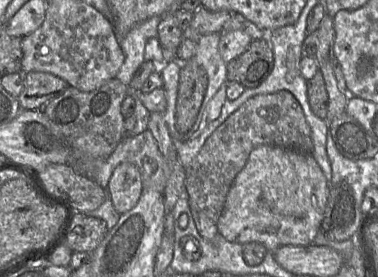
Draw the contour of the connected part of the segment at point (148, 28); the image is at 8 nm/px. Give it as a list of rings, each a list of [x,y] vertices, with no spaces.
[[[153,16],[132,28],[119,41],[120,48],[124,53],[124,62],[116,75],[124,85],[128,86],[133,75],[144,60],[144,50],[150,38],[157,37],[158,25],[161,16]]]

